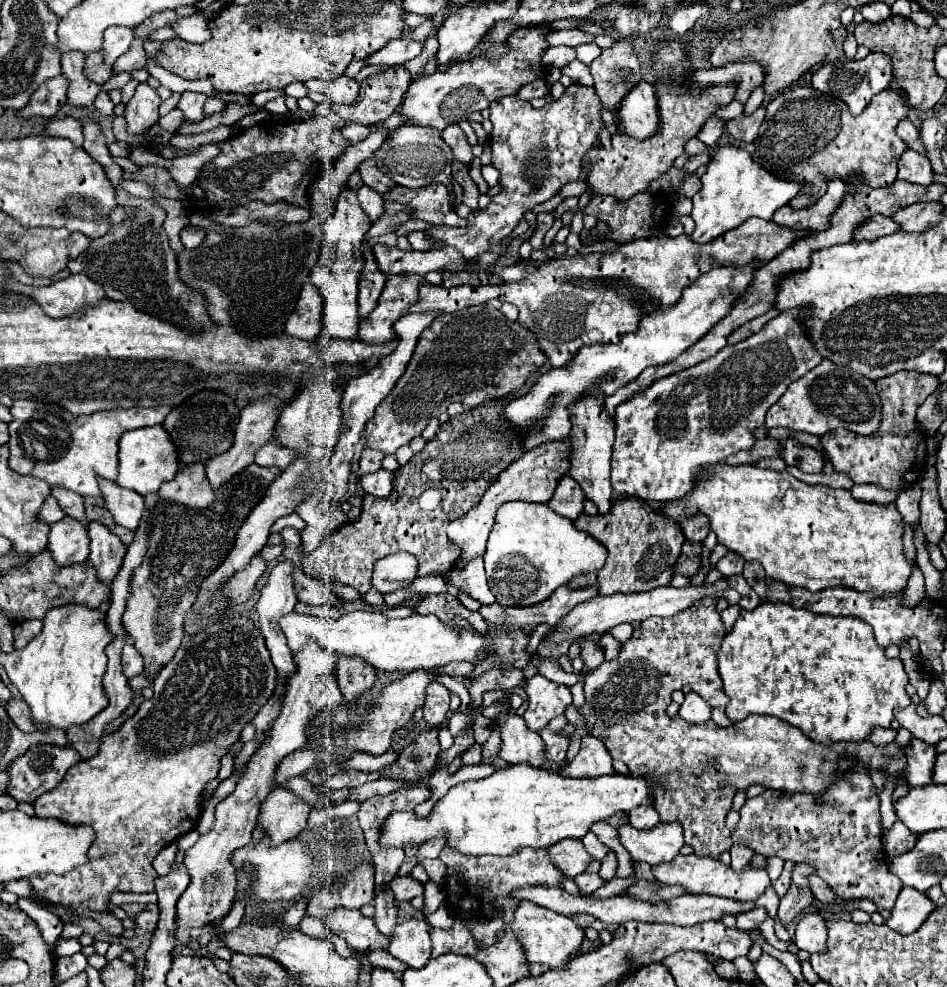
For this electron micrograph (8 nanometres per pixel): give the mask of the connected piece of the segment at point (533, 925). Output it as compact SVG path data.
M521 901L515 909L515 921L513 921L513 933L521 943L521 949L527 957L527 961L531 963L543 963L551 969L555 967L563 967L569 961L569 955L575 953L583 939L585 939L585 931L571 919L565 915L557 915L541 905L535 905L531 901Z

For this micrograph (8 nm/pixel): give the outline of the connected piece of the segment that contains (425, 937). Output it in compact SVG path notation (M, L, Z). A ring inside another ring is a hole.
M409 919L405 923L399 923L387 951L407 967L425 967L425 961L429 961L431 957L431 937L427 921Z

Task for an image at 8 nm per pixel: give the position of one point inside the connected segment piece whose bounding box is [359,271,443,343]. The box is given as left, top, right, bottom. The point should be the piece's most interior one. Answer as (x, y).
(400, 292)

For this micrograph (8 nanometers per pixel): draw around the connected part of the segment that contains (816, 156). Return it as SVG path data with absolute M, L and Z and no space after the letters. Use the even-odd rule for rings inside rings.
M791 87L767 105L759 137L753 141L753 161L777 177L795 179L803 185L803 191L789 203L795 209L807 207L831 179L847 181L863 173L871 187L889 187L897 177L899 157L909 149L895 133L897 123L907 119L909 111L905 97L895 89L881 91L863 113L855 117L837 97L819 93L813 87Z

